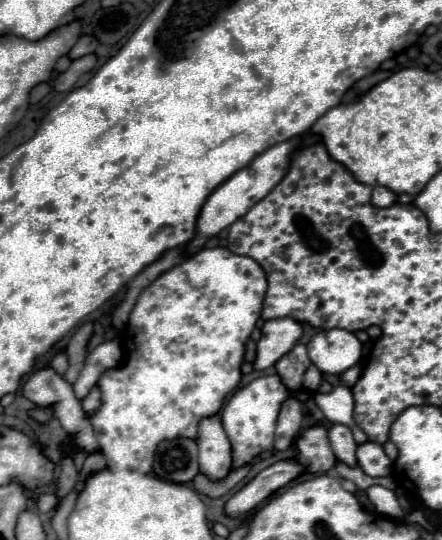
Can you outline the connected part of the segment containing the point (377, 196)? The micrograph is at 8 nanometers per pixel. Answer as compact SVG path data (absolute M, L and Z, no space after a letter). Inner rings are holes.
M376 186L372 192L372 204L378 208L388 208L388 206L396 204L396 200L398 200L398 196L384 186Z

